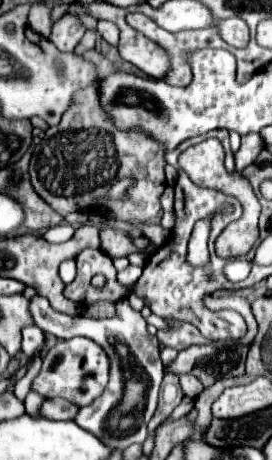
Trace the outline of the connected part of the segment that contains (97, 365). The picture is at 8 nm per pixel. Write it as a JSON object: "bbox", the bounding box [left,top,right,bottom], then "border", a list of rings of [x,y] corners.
{"bbox":[32,338,110,406],"border":[[[88,338],[60,340],[48,350],[42,362],[40,374],[34,378],[32,388],[44,398],[64,398],[76,406],[88,406],[98,396],[102,396],[110,374],[110,360],[104,348]]]}

